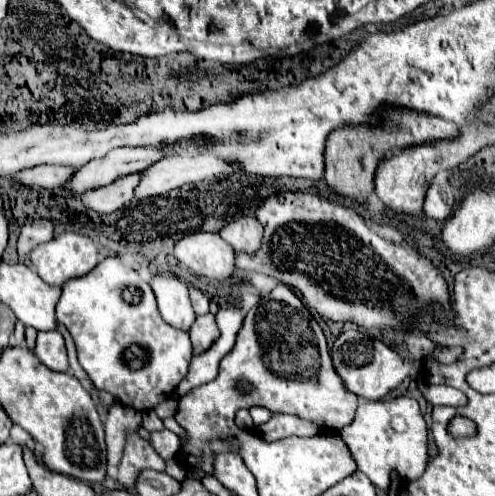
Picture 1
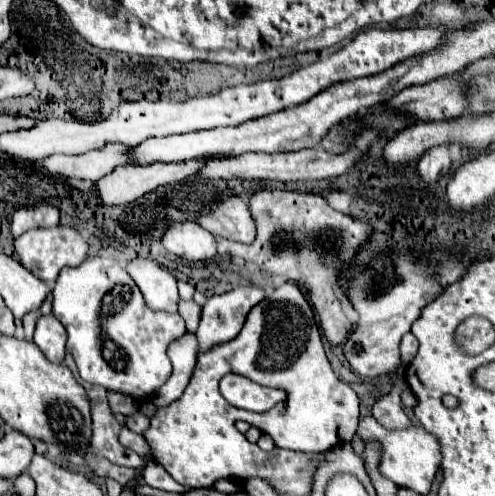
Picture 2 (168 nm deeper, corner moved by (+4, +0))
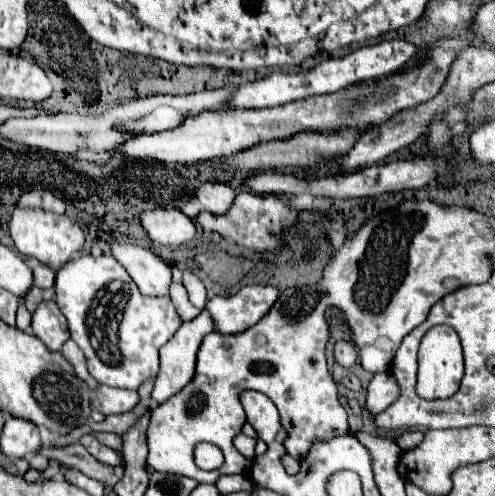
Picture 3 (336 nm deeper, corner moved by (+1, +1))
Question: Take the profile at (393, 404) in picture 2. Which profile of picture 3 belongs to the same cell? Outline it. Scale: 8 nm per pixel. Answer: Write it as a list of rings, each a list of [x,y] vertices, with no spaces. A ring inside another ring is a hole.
[[[406,431],[406,433],[402,433],[402,437],[398,439],[398,445],[400,445],[400,449],[406,453],[408,449],[418,447],[420,441],[422,441],[422,437],[424,437],[422,431]]]

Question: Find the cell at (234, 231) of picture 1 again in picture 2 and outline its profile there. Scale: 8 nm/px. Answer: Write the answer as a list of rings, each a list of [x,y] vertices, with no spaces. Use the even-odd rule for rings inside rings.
[[[227,198],[217,206],[217,210],[209,216],[203,216],[199,224],[215,236],[223,236],[227,240],[235,240],[241,244],[251,244],[255,240],[255,222],[247,204],[239,198]]]

